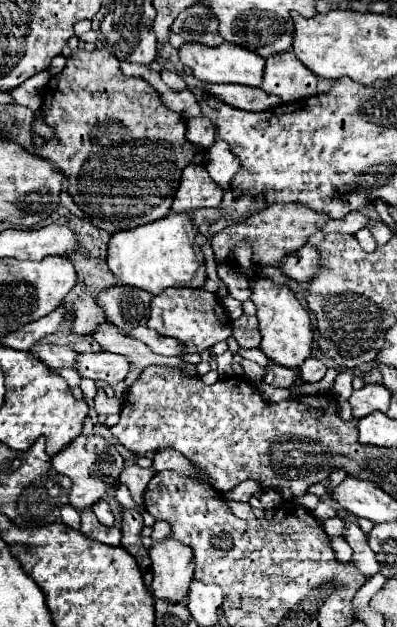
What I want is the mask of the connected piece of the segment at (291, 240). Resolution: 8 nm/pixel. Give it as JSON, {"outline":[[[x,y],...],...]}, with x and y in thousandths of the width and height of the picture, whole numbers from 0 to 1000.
{"outline":[[[685,325],[680,332],[620,348],[605,357],[574,360],[559,370],[539,373],[534,380],[534,396],[539,396],[539,408],[549,415],[549,421],[579,421],[579,424],[599,424],[584,411],[584,396],[605,386],[625,386],[635,392],[635,418],[650,427],[665,424],[685,424],[685,427],[705,427],[705,418],[715,408],[725,408],[730,402],[746,402],[751,396],[761,396],[771,389],[771,383],[811,367],[811,360],[831,351],[831,344],[821,338],[791,338],[786,332],[776,332],[771,325]]]}

